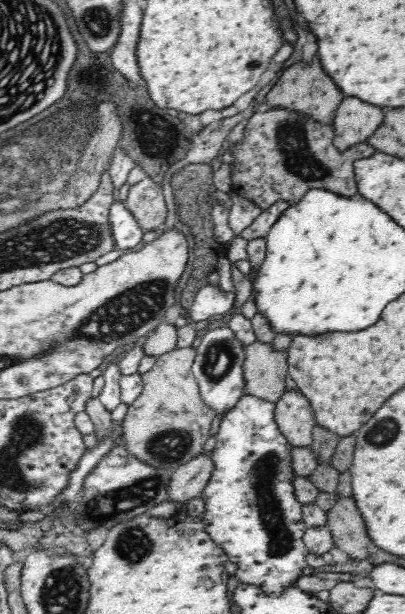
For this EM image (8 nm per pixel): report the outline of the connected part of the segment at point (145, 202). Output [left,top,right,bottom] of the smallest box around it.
[125,178,167,235]

